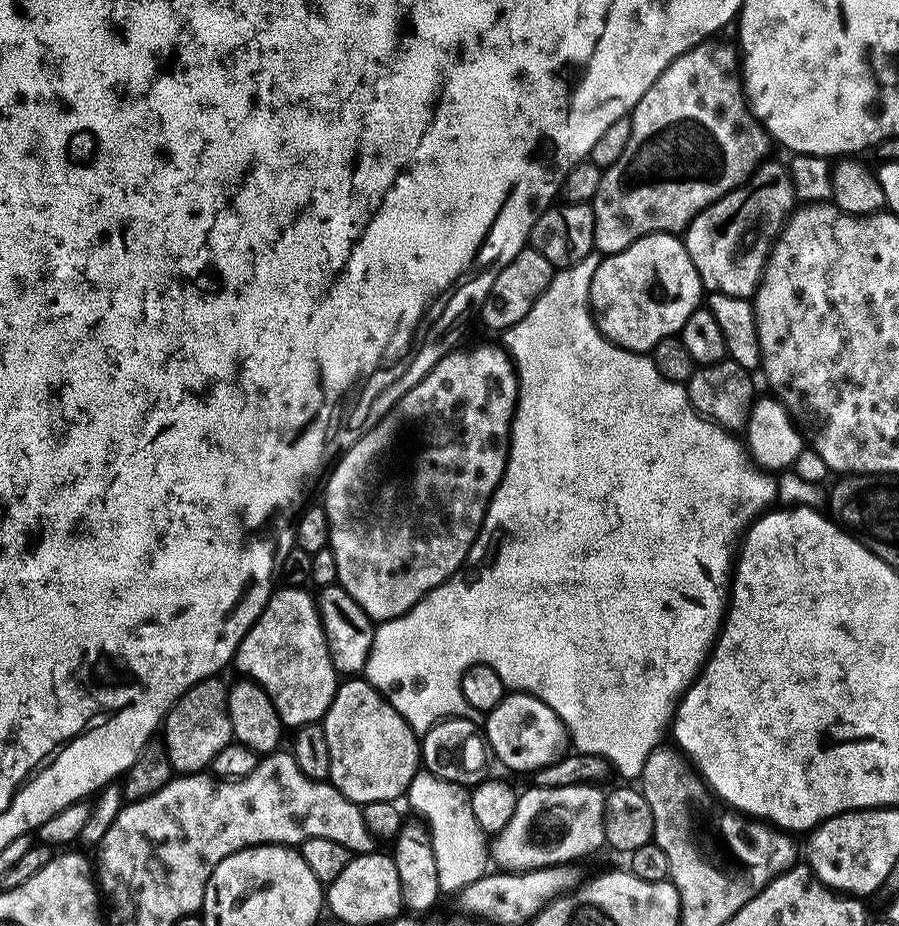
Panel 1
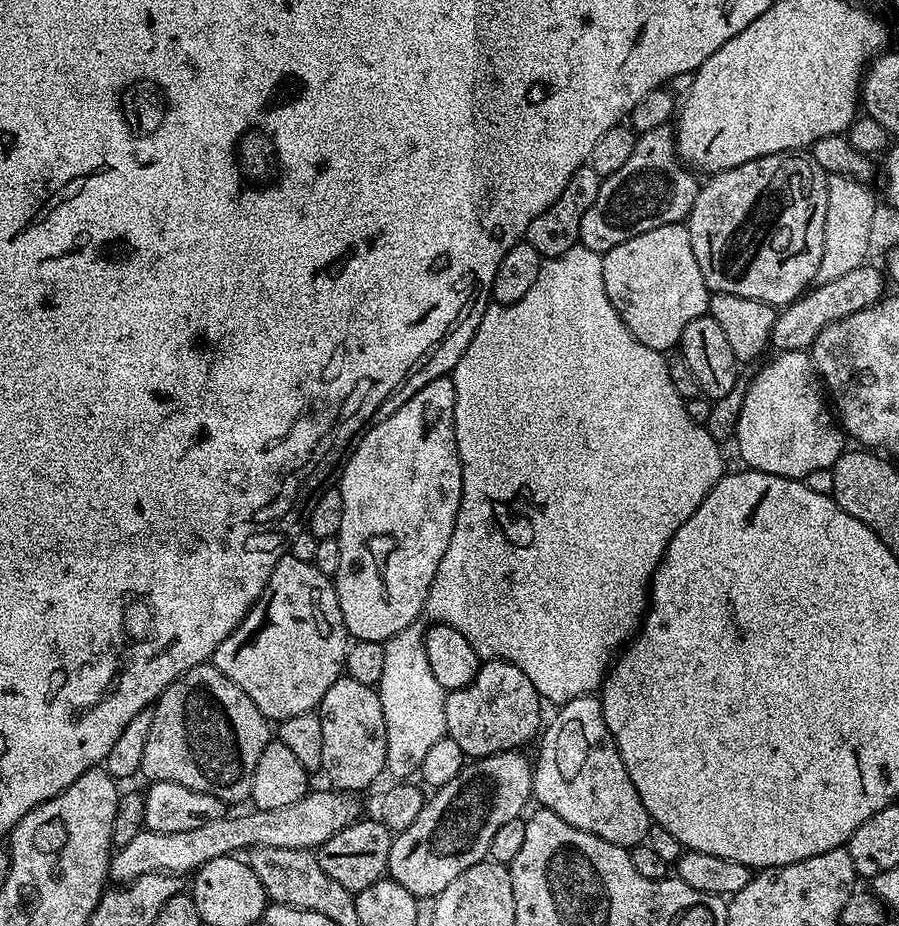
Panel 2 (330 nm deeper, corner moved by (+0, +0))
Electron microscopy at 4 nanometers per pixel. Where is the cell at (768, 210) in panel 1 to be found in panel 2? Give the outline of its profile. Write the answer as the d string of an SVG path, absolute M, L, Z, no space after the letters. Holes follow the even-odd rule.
M804 154L760 156L757 160L751 160L742 166L734 166L725 172L709 175L705 180L708 181L700 184L700 192L694 198L694 206L690 210L686 223L690 234L690 246L694 246L694 258L698 258L698 270L702 270L702 278L707 282L709 289L712 292L725 292L738 294L742 298L754 298L758 302L766 302L773 306L787 306L809 291L810 285L816 280L818 274L818 262L822 262L822 246L826 230L828 176L820 169L816 161Z

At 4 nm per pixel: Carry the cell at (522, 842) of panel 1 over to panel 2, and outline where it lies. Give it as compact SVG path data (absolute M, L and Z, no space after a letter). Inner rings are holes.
M595 695L579 696L559 705L557 712L560 713L549 724L547 721L538 740L540 757L535 757L532 770L532 795L535 803L558 814L562 822L570 822L570 826L586 834L594 834L611 844L631 850L637 844L645 843L648 830L653 825L652 817L646 806L642 806L642 798L638 798L638 790L634 790L630 774L626 774L626 766L618 754L618 746L604 721L604 711L599 699Z

